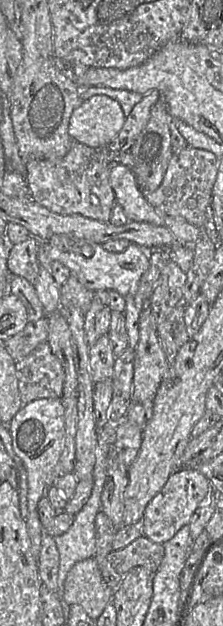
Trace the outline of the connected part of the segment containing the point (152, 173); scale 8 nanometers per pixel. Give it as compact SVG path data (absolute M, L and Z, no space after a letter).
M159 98L151 109L147 125L137 137L133 146L125 154L119 155L118 160L121 161L121 164L132 169L140 188L148 192L152 192L160 186L169 162L174 155L171 140L171 127L174 124L174 120L164 102Z

